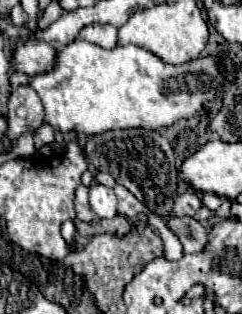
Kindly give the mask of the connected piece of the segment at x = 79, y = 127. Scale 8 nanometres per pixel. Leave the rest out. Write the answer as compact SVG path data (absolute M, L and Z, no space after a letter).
M76 38L58 50L52 70L36 74L30 86L42 100L44 124L60 132L96 136L118 128L156 130L172 126L180 118L190 118L206 102L220 100L224 74L218 70L218 62L212 56L196 58L182 66L170 66L134 44L104 50Z

